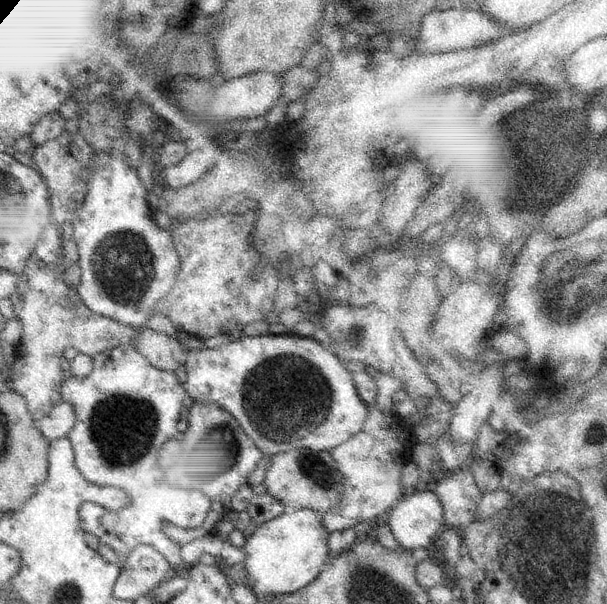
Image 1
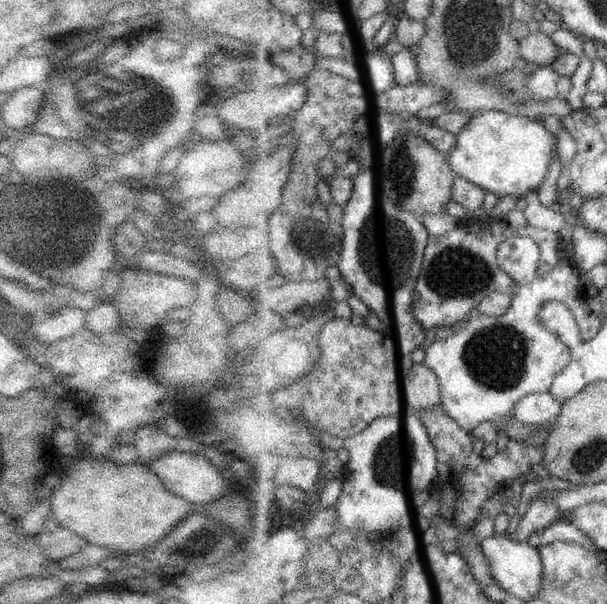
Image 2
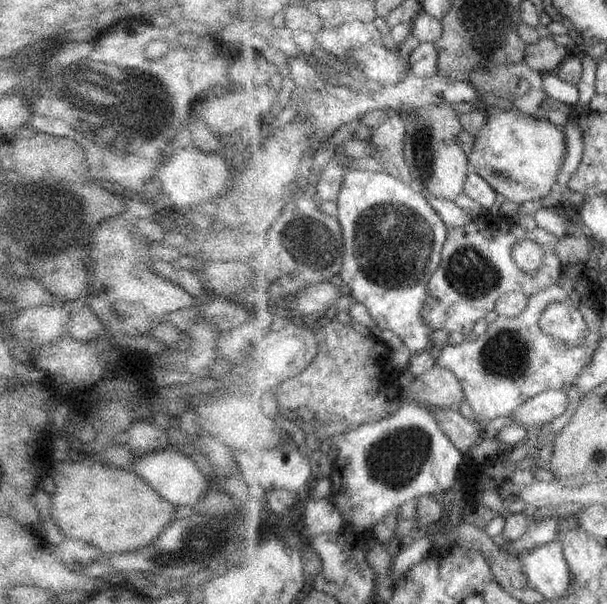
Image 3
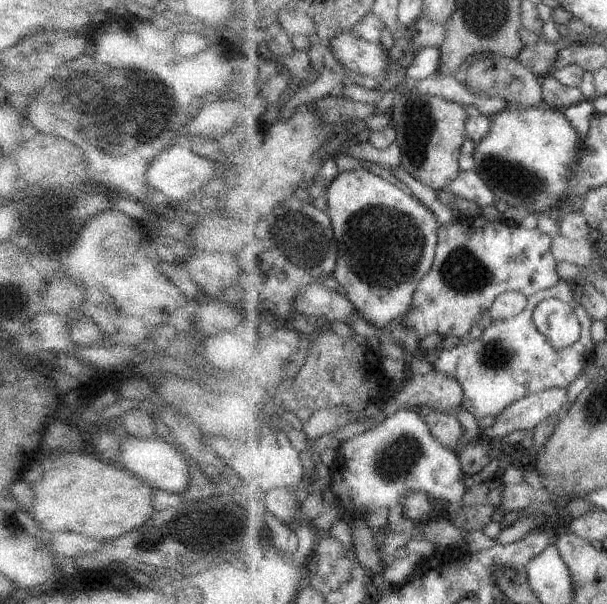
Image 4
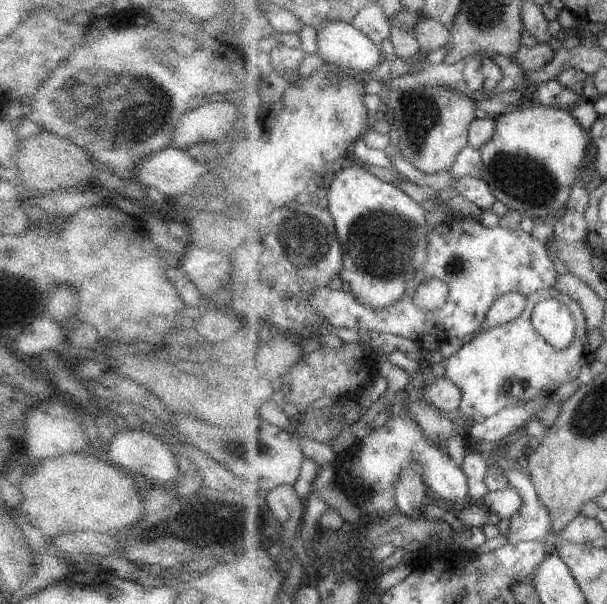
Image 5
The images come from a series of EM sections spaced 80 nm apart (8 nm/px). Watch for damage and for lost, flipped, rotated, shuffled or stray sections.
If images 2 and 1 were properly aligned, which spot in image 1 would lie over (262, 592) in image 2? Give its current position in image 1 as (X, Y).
(119, 70)

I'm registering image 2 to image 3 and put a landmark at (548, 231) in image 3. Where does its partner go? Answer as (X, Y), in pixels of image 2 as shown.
(539, 230)

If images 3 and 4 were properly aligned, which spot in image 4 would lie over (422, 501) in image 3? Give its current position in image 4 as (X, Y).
(419, 505)

